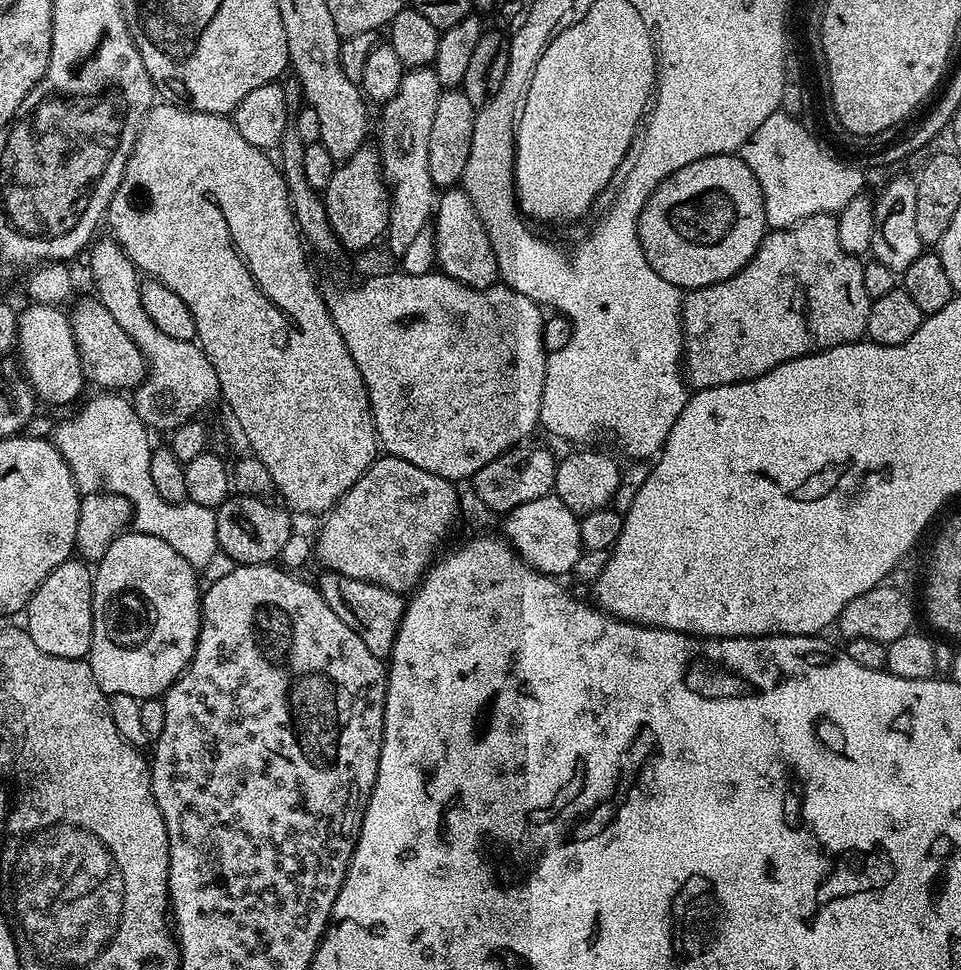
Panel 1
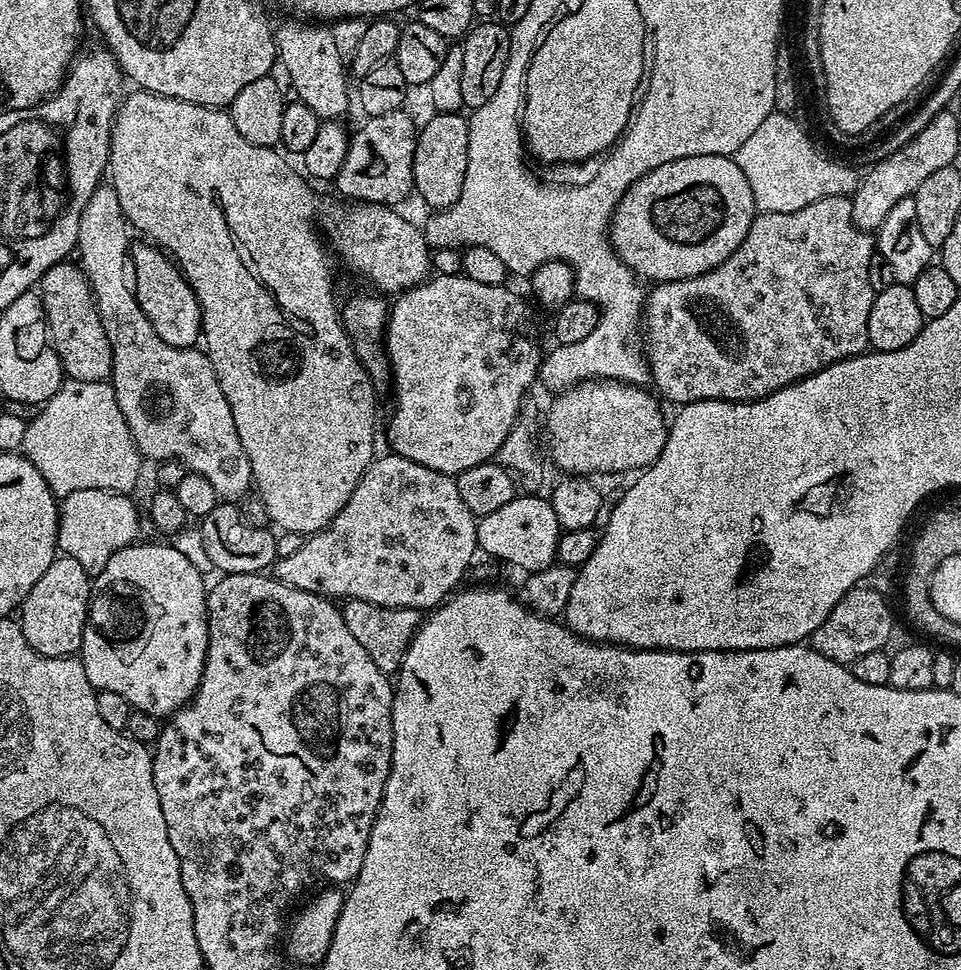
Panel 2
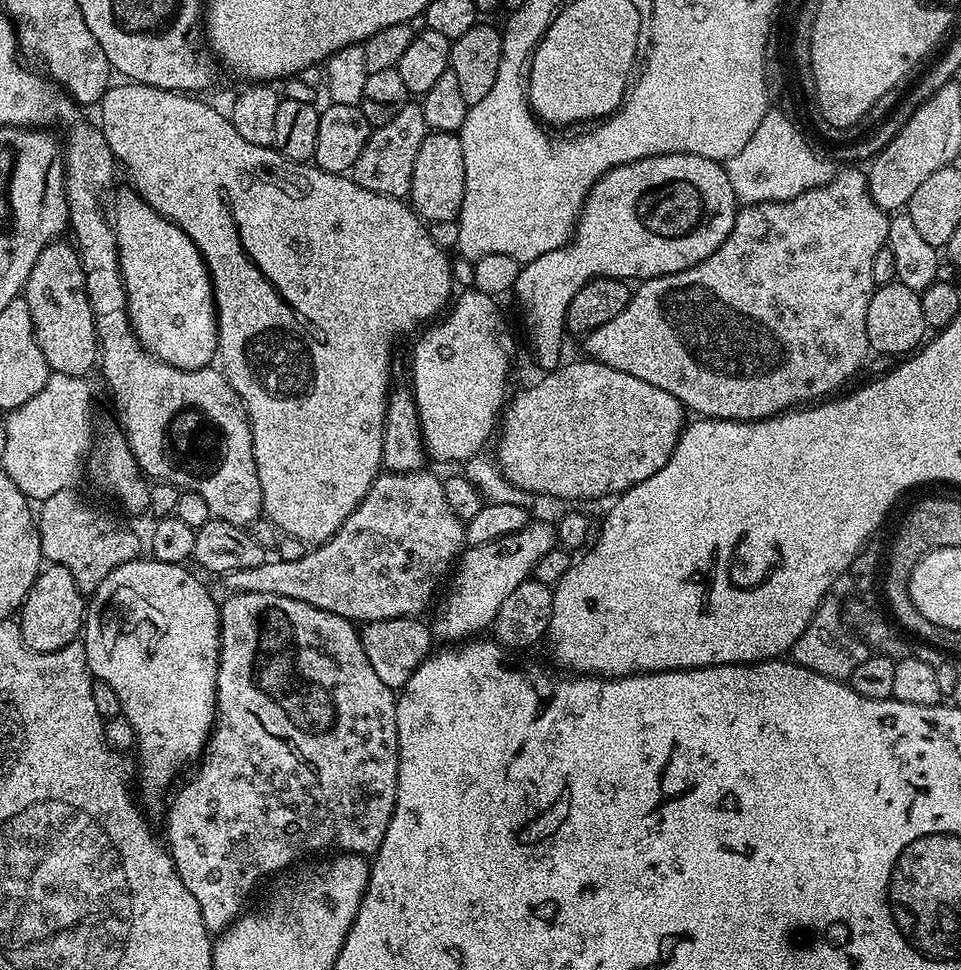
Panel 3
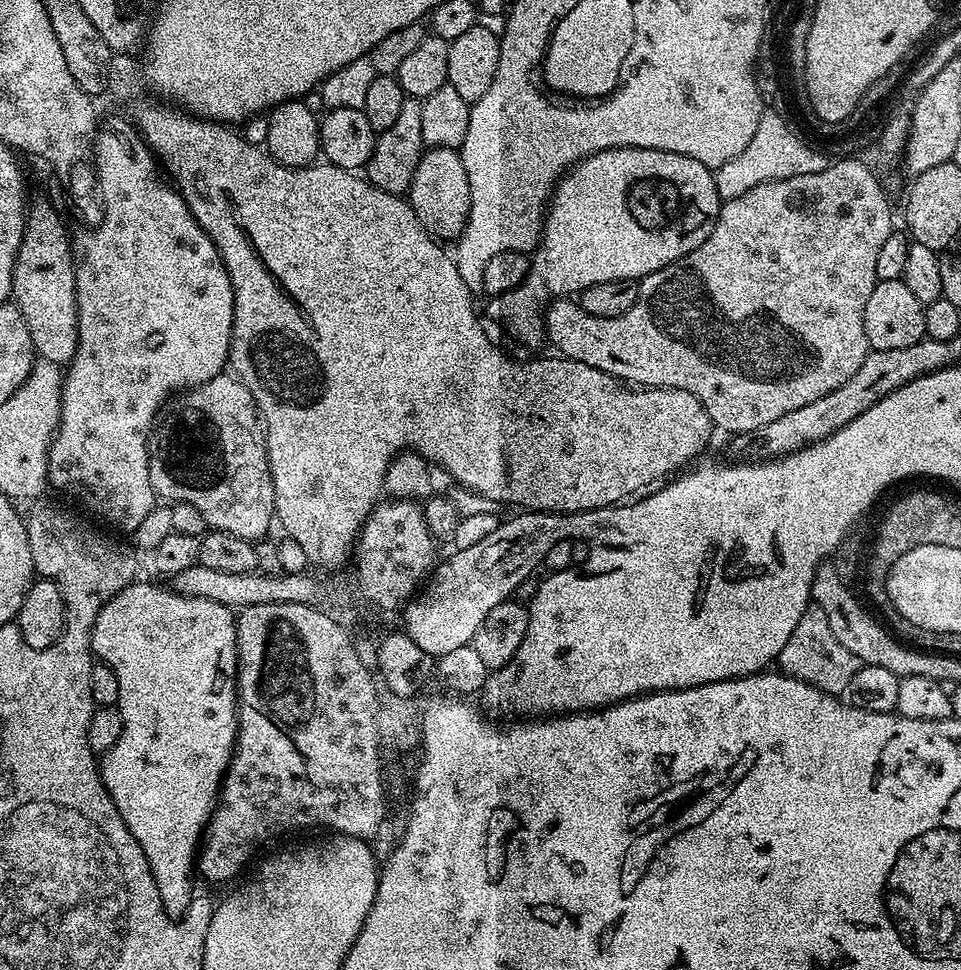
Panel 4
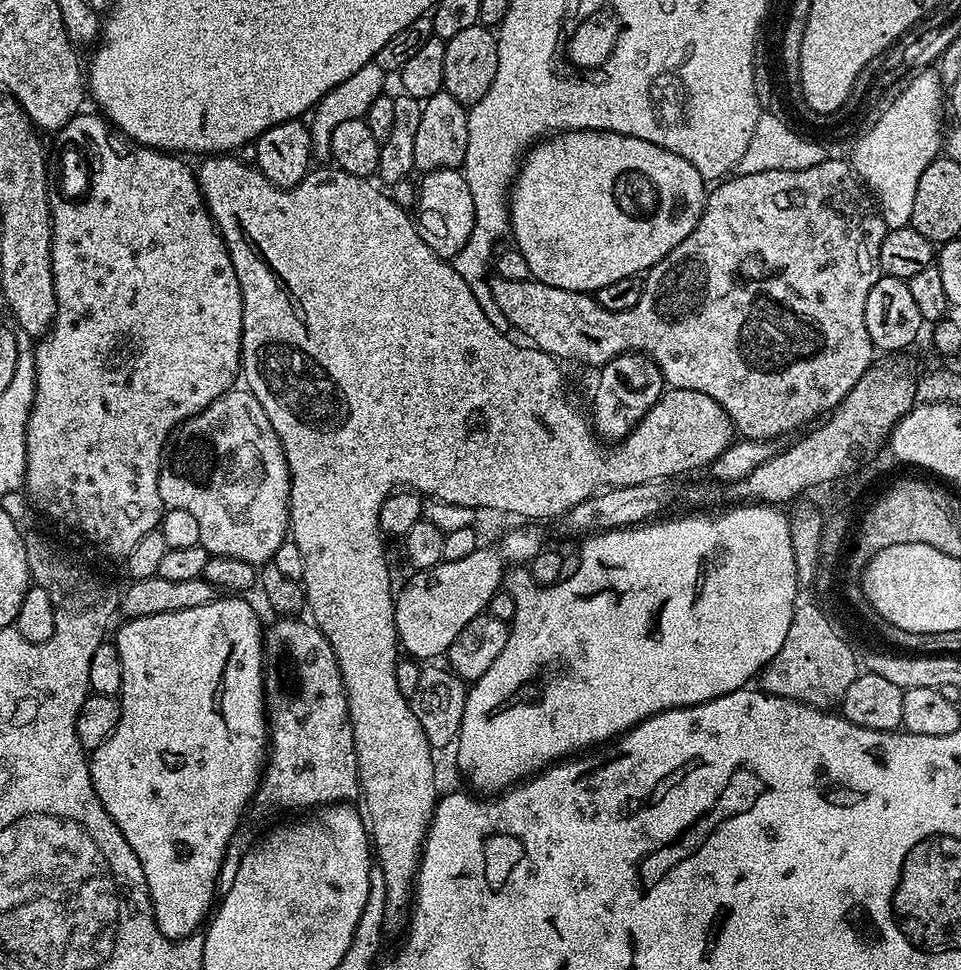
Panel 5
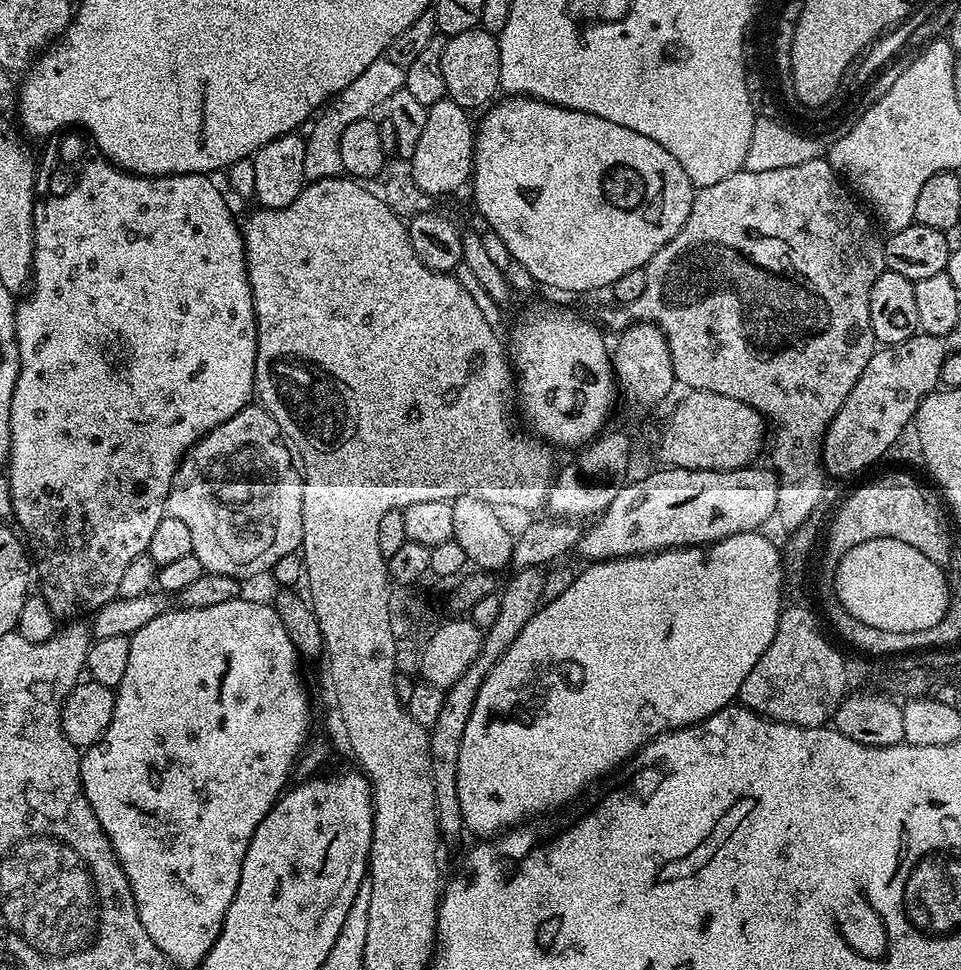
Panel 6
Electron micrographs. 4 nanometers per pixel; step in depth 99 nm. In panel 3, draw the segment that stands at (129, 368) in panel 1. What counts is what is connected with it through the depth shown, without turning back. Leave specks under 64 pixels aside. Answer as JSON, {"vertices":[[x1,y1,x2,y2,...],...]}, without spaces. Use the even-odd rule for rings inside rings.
{"vertices":[[64,243,47,244,42,250,42,254,38,254,38,262,34,262,30,276,26,278,22,295,26,306,30,306,30,318,34,322,34,334,38,338,38,350,42,350,42,355,46,357,49,369,58,374,87,377,88,371,91,368,95,369,98,364,96,323,86,294,84,267,80,261,80,253,71,243,68,243,69,245]]}

